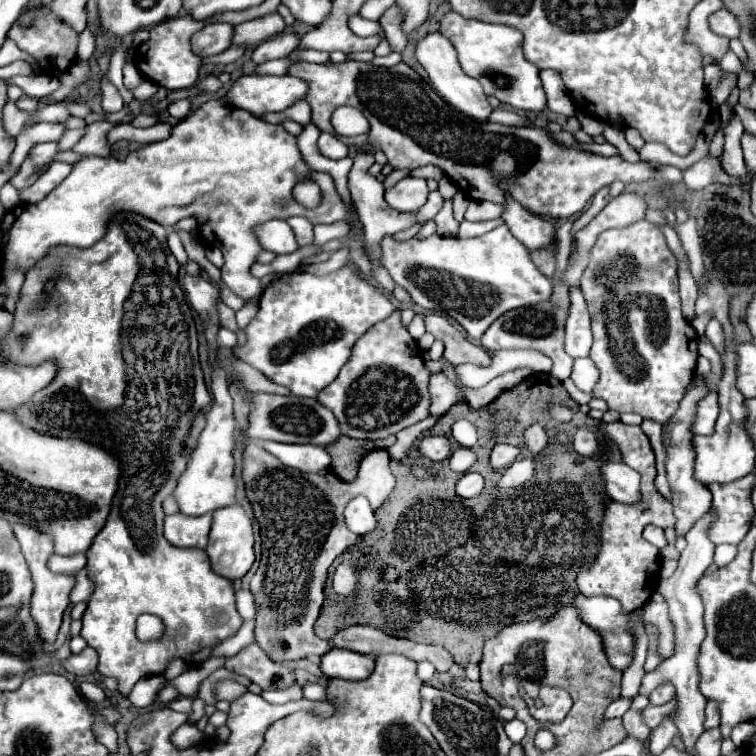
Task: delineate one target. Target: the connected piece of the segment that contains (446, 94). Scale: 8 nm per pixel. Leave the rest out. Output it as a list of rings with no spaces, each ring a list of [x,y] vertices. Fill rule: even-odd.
[[[434,31],[434,33],[428,33],[424,35],[418,43],[416,43],[416,59],[420,61],[420,65],[426,69],[428,77],[430,77],[430,83],[434,85],[436,93],[446,101],[450,103],[452,107],[456,107],[458,111],[470,115],[472,119],[478,119],[478,121],[488,121],[488,115],[492,113],[492,107],[486,99],[486,93],[482,89],[482,85],[478,81],[474,81],[472,77],[468,77],[460,63],[458,63],[458,53],[454,49],[454,45],[450,43],[448,37],[444,37],[440,31]]]

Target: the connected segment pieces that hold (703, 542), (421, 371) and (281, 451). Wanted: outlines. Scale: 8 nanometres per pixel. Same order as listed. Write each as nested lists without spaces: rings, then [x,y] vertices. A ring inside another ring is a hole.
[[[714,509],[706,511],[690,529],[690,533],[686,533],[686,549],[680,555],[678,561],[678,569],[670,579],[660,579],[658,585],[658,593],[662,597],[666,597],[666,601],[670,603],[670,615],[672,615],[672,623],[674,623],[674,633],[676,633],[676,653],[670,659],[664,659],[654,671],[646,673],[640,685],[640,693],[648,695],[650,691],[654,691],[656,687],[664,685],[664,683],[672,683],[676,687],[676,707],[672,713],[672,721],[680,731],[680,739],[686,747],[686,751],[690,755],[694,755],[694,745],[698,741],[698,737],[704,733],[704,705],[706,699],[698,689],[698,667],[696,667],[696,659],[698,659],[698,645],[702,643],[706,631],[704,631],[704,623],[702,623],[702,599],[696,593],[696,585],[698,585],[698,577],[702,577],[702,573],[708,569],[708,565],[712,565],[712,557],[714,557],[714,543],[708,539],[708,529],[714,523]]]
[[[396,309],[356,341],[350,361],[342,367],[334,385],[322,389],[318,401],[336,415],[342,435],[376,441],[430,417],[428,379],[430,371],[426,369],[422,351],[402,327],[400,309]]]
[[[262,441],[260,445],[276,455],[284,465],[290,465],[302,473],[318,473],[330,467],[330,455],[318,445],[286,445],[278,441]]]

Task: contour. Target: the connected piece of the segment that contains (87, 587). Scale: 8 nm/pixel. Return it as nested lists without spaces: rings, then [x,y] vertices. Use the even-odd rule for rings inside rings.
[[[80,569],[80,573],[78,573],[76,577],[78,577],[78,579],[76,579],[76,587],[74,587],[72,595],[70,595],[70,601],[72,601],[72,603],[80,603],[80,601],[86,603],[86,601],[90,599],[90,593],[94,591],[94,583],[90,581],[86,569]]]

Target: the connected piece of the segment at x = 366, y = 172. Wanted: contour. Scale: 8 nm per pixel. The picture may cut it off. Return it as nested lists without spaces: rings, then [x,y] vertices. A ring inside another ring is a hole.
[[[366,149],[358,151],[356,157],[354,157],[354,165],[352,165],[350,173],[348,173],[348,189],[350,189],[350,193],[352,193],[352,203],[354,203],[354,207],[356,207],[356,211],[358,211],[358,217],[360,217],[360,221],[362,221],[362,225],[364,225],[364,237],[366,237],[366,245],[368,245],[368,249],[370,249],[370,263],[372,263],[372,267],[374,267],[374,277],[376,277],[374,281],[376,281],[378,289],[382,289],[384,293],[392,293],[394,287],[396,287],[396,283],[392,281],[390,275],[384,273],[384,267],[380,267],[380,263],[378,263],[380,253],[374,251],[374,249],[378,249],[378,243],[380,243],[380,239],[382,239],[384,235],[404,231],[404,229],[412,227],[414,223],[418,223],[418,221],[424,223],[424,221],[434,219],[434,215],[442,209],[444,199],[442,199],[442,195],[440,195],[438,191],[432,191],[432,193],[428,195],[426,205],[424,205],[418,213],[400,213],[400,211],[392,209],[392,207],[386,203],[386,199],[384,199],[384,185],[382,185],[374,175],[370,175],[370,167],[372,167],[372,165],[374,165],[374,155],[372,155],[370,151],[366,151]]]

